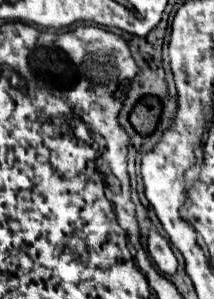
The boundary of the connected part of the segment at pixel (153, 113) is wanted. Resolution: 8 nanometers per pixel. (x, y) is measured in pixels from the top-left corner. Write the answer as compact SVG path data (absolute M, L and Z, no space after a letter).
M145 96L135 104L129 122L141 136L147 136L155 130L159 116L161 116L161 102L155 96Z

